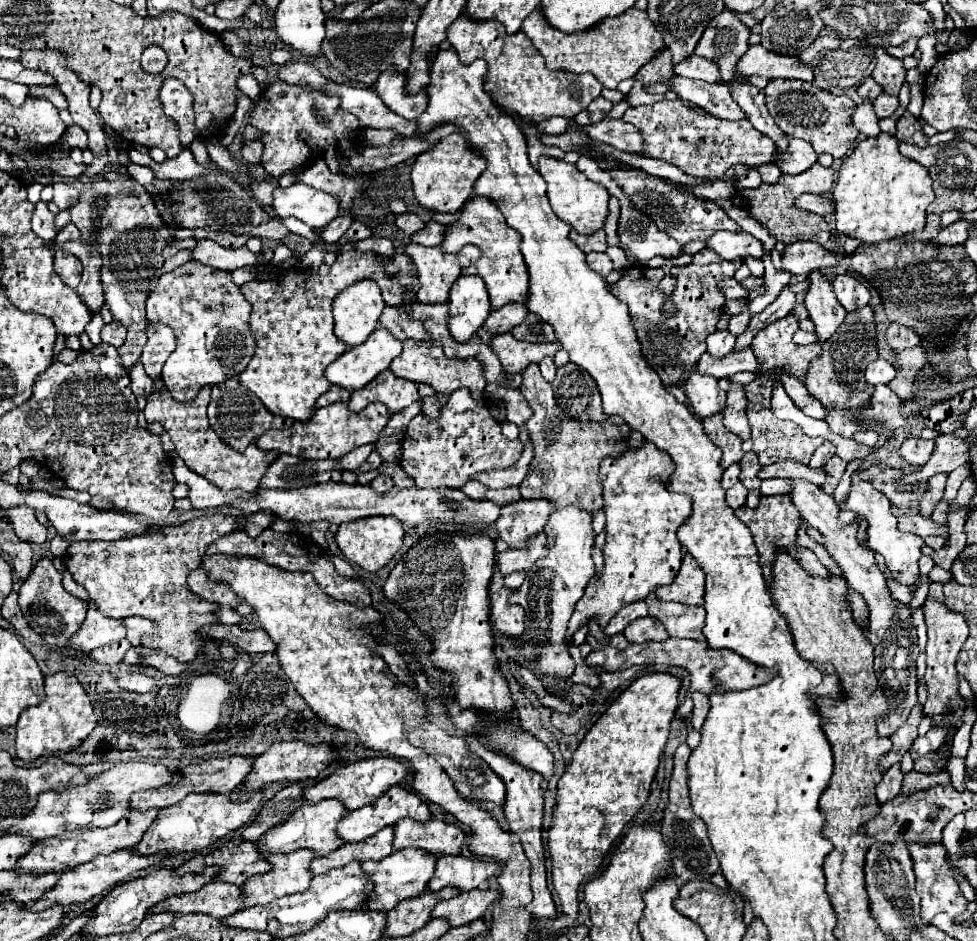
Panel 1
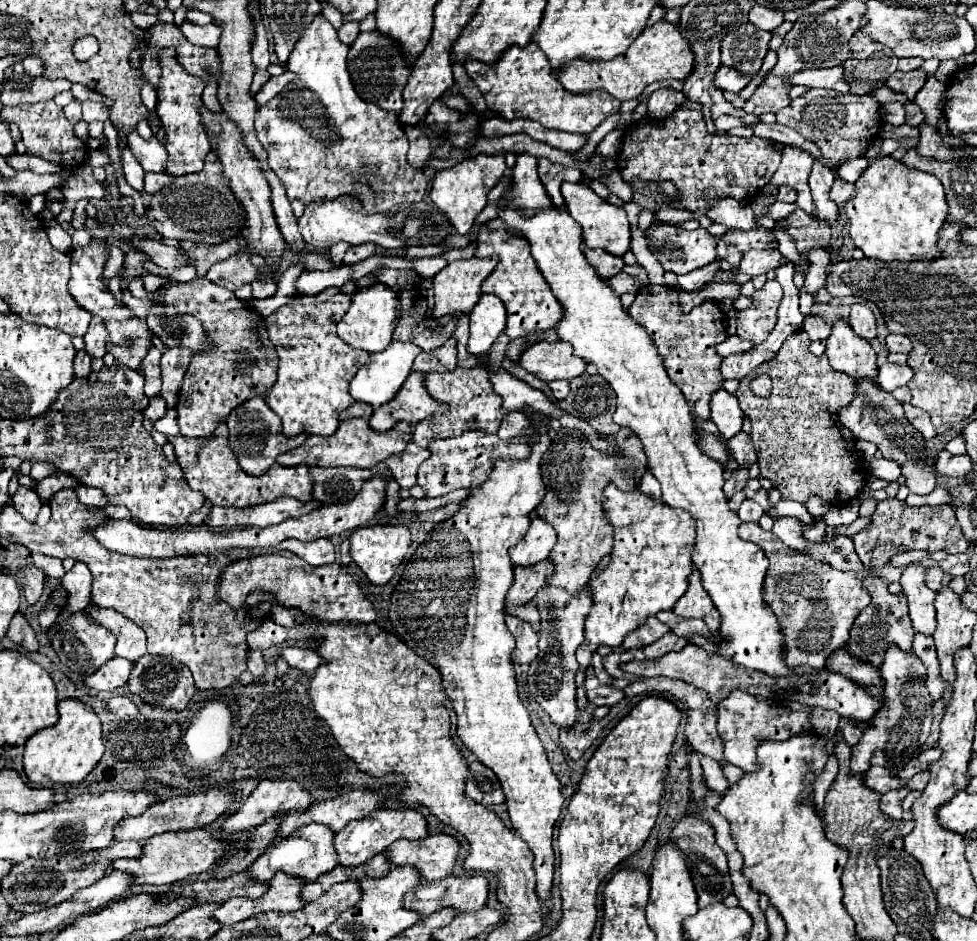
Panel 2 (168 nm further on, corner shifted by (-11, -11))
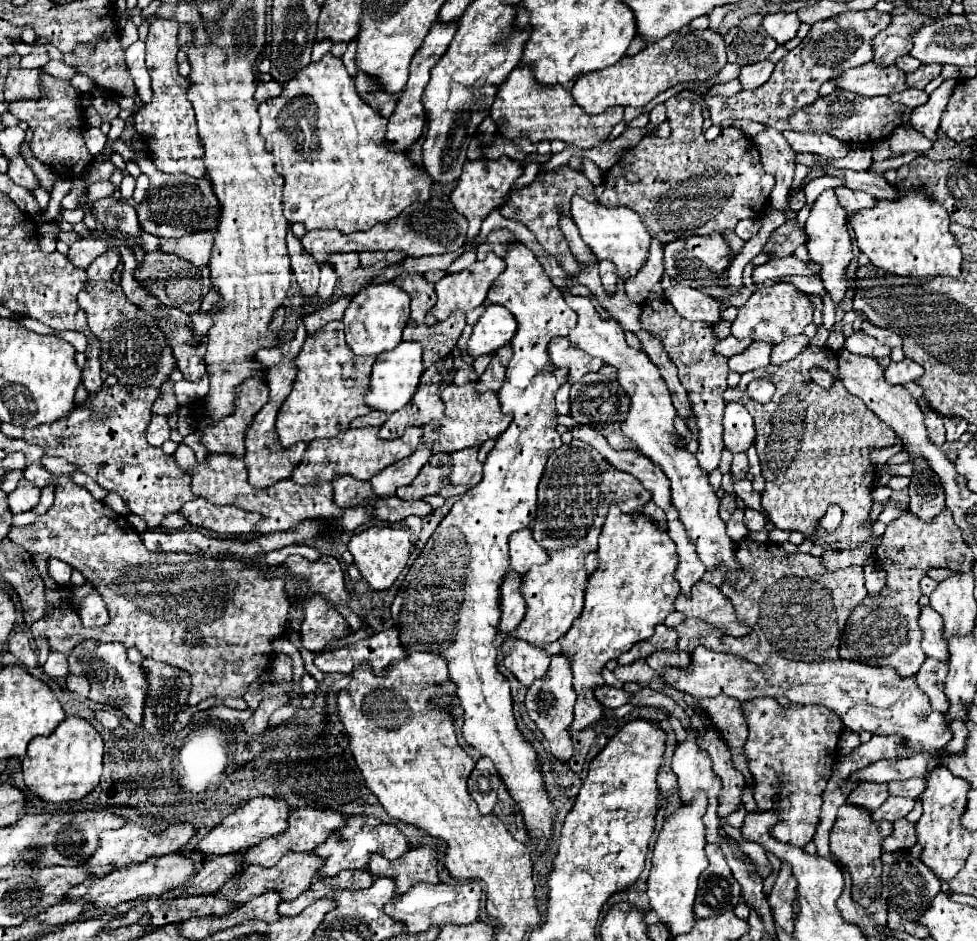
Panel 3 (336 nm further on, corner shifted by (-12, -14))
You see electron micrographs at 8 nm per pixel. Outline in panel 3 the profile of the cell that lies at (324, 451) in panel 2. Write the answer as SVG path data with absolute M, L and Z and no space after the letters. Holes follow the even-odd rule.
M376 427L348 429L342 435L332 437L332 439L310 441L308 447L306 447L304 459L292 471L292 479L298 485L300 483L314 483L314 481L332 481L338 475L352 475L356 479L368 481L370 477L374 477L384 467L396 463L398 459L404 459L404 457L412 455L416 451L420 439L422 439L422 429L420 427L412 427L412 445L404 443L402 439L384 441L384 439L378 437L378 429Z

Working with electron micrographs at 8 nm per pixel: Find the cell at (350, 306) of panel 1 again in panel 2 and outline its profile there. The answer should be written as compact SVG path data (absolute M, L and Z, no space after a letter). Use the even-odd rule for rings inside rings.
M375 282L373 286L359 288L351 298L349 310L337 324L337 332L341 340L353 348L359 348L365 352L381 352L391 342L393 330L397 326L397 308L399 308L399 296L389 286Z

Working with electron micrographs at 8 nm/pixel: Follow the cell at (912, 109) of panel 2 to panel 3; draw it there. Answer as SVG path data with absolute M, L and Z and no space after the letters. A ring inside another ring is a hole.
M946 79L928 99L928 103L912 109L912 115L910 115L910 121L912 121L912 127L916 131L920 131L924 137L928 137L930 141L936 139L936 131L940 127L940 117L948 105L948 99L956 87L956 79Z

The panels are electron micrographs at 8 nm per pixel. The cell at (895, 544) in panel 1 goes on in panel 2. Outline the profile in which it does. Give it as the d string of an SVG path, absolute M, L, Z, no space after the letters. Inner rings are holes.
M911 564L901 576L901 586L909 600L909 616L917 634L933 634L937 628L935 620L935 592L925 586L925 568Z

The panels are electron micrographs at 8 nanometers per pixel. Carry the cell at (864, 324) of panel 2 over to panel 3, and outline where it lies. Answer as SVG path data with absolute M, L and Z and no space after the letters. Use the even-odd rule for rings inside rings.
M856 331L850 337L846 337L846 349L854 355L868 355L868 357L874 357L874 359L890 355L890 349L880 345L874 337L866 335L864 331Z

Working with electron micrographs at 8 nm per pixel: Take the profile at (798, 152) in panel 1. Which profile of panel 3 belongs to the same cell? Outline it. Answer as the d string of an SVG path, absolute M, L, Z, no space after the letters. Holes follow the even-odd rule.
M826 189L824 193L820 193L820 197L816 199L810 217L806 221L806 233L808 233L808 255L814 263L822 265L820 277L824 283L824 289L832 295L832 301L838 303L844 299L844 293L848 289L846 275L844 269L848 267L848 263L852 261L852 241L850 241L850 233L848 233L848 221L846 221L846 211L838 205L836 193L834 189Z

